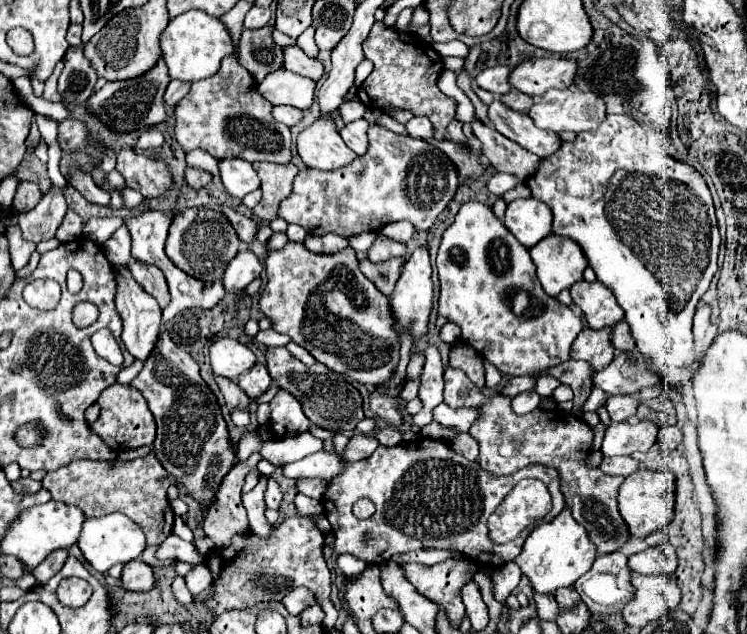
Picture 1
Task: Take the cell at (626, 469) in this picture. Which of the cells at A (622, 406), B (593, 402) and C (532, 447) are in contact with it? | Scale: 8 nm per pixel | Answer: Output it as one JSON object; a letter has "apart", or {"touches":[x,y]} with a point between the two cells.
{"A":"apart","B":"apart","C":{"touches":[610,474]}}

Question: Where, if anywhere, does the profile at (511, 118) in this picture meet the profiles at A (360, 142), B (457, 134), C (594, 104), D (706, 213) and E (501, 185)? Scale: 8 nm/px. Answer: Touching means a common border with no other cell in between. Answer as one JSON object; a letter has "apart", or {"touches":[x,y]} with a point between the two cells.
{"A":"apart","B":"apart","C":{"touches":[540,127]},"D":{"touches":[553,152]},"E":"apart"}

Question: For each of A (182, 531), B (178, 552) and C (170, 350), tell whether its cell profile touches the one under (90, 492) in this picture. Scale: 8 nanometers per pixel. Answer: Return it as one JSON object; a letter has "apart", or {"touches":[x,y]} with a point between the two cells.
{"A":{"touches":[172,524]},"B":{"touches":[166,539]},"C":{"touches":[162,464]}}

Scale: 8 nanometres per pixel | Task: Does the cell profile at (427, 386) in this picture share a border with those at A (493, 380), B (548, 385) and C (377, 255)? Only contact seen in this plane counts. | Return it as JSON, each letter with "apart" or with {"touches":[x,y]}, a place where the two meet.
{"A":"apart","B":"apart","C":"apart"}

